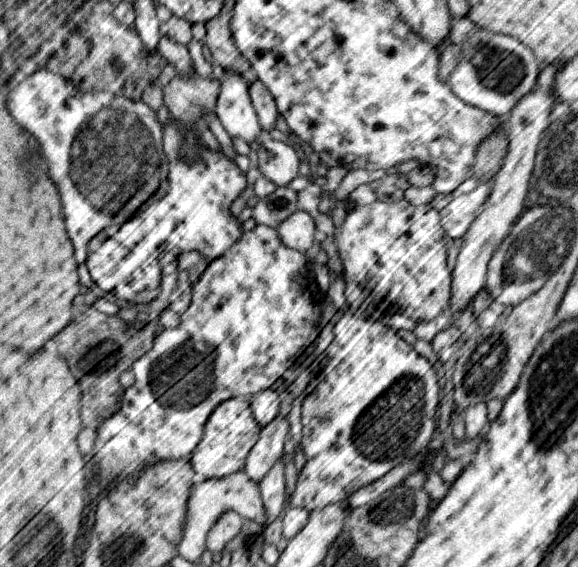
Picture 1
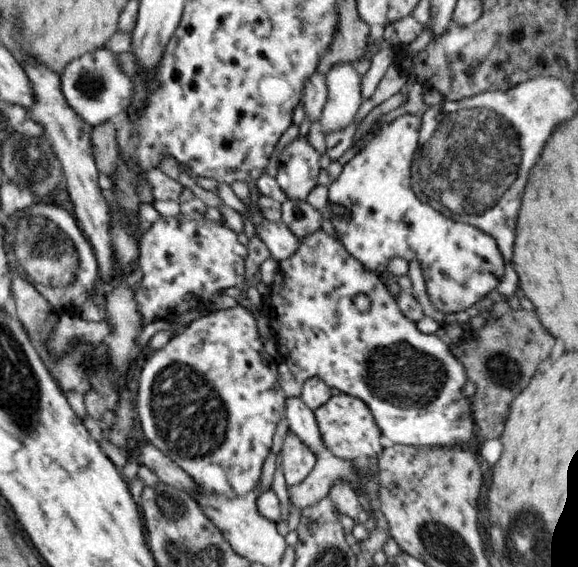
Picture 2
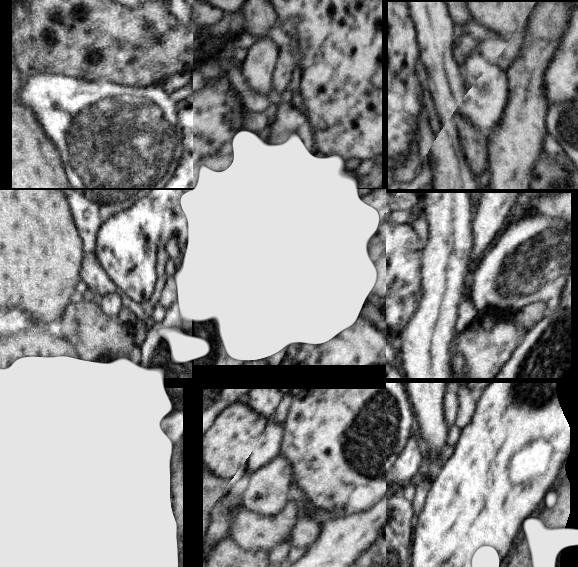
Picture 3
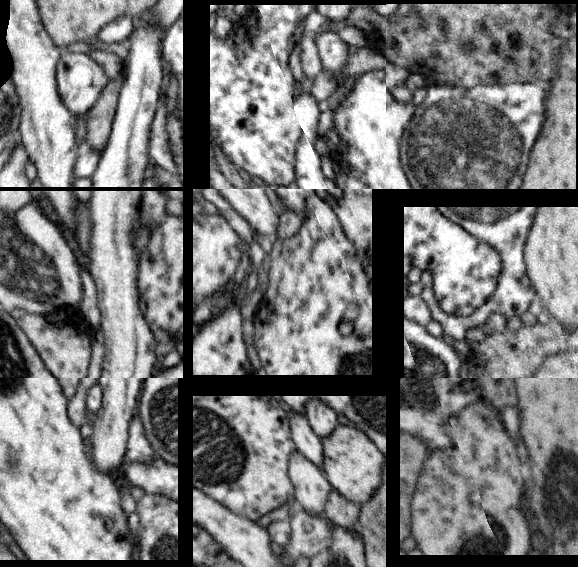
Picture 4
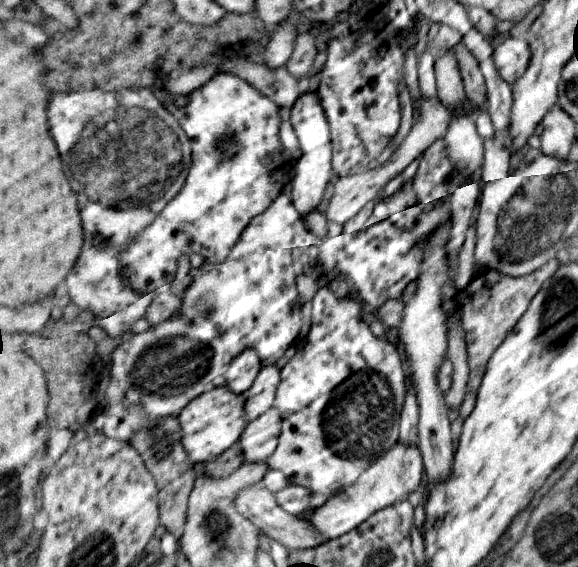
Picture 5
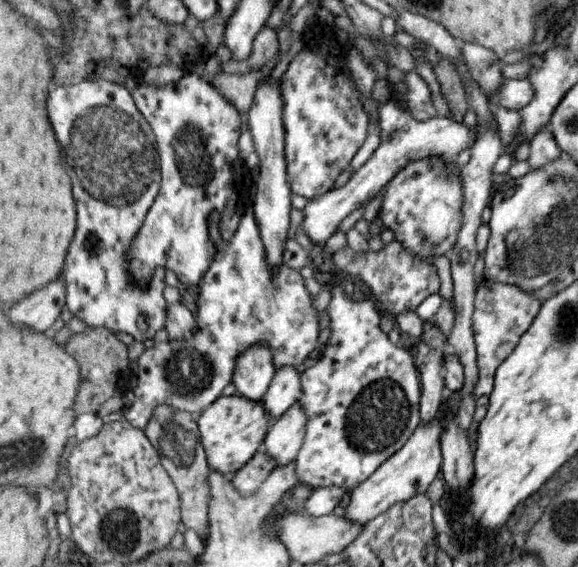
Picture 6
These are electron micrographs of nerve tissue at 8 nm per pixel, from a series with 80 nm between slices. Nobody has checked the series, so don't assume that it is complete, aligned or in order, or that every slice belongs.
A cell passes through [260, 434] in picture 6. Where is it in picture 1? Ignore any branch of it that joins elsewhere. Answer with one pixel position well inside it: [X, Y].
[230, 435]

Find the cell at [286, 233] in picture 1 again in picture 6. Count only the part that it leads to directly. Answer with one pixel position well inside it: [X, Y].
[403, 141]

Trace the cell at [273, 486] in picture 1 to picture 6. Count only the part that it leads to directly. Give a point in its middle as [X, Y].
[284, 435]

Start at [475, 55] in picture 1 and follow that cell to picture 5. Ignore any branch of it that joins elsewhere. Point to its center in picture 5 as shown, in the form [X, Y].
[510, 57]

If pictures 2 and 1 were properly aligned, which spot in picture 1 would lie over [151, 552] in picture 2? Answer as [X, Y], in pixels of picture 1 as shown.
[414, 553]

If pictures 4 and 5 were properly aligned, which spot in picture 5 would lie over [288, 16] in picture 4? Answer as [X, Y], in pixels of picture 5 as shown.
[322, 26]

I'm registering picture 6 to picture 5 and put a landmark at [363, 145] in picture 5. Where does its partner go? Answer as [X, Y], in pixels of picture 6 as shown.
[330, 160]

